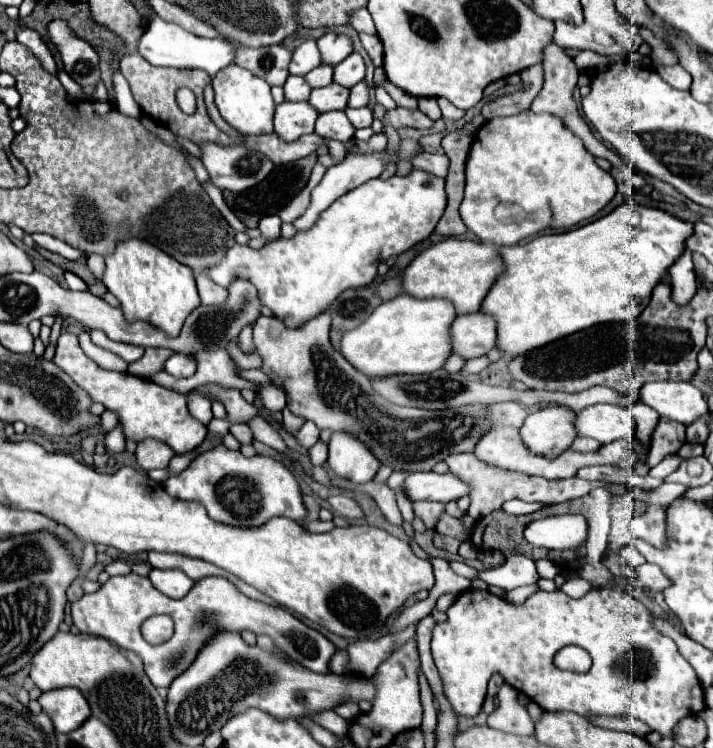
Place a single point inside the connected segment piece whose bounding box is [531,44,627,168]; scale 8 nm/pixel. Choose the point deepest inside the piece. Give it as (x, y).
(556, 97)

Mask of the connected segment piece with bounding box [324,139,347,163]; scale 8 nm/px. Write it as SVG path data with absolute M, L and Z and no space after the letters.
M324 139L327 143L328 149L330 150L331 155L335 158L336 162L340 163L345 158L347 151L342 142Z

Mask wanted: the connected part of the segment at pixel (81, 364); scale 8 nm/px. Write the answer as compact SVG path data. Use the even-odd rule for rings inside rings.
M61 332L57 340L57 350L53 356L53 362L63 368L79 388L89 392L89 398L93 402L101 402L107 410L115 412L119 416L119 424L123 428L123 434L127 440L141 442L145 438L157 438L165 444L169 444L177 454L195 450L207 436L207 426L197 422L189 410L187 410L187 398L175 390L163 388L151 380L131 376L125 372L113 372L103 370L97 366L79 346L79 340L71 332Z

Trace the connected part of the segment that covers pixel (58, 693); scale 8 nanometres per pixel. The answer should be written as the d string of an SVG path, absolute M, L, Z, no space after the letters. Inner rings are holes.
M67 686L43 692L39 704L51 716L57 732L73 732L91 716L89 702L79 688Z

